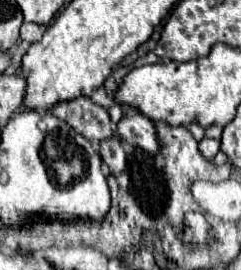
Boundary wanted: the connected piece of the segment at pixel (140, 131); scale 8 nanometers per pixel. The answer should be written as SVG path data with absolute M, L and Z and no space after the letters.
M127 110L127 114L123 114L123 118L117 122L117 134L121 140L127 140L129 144L139 146L149 154L159 152L153 122L137 110Z

